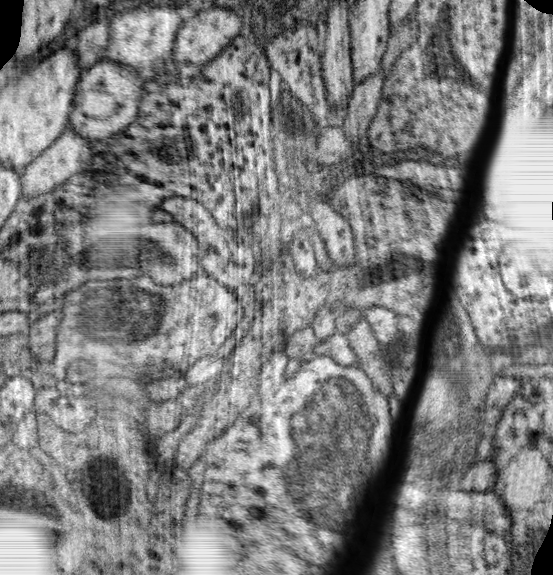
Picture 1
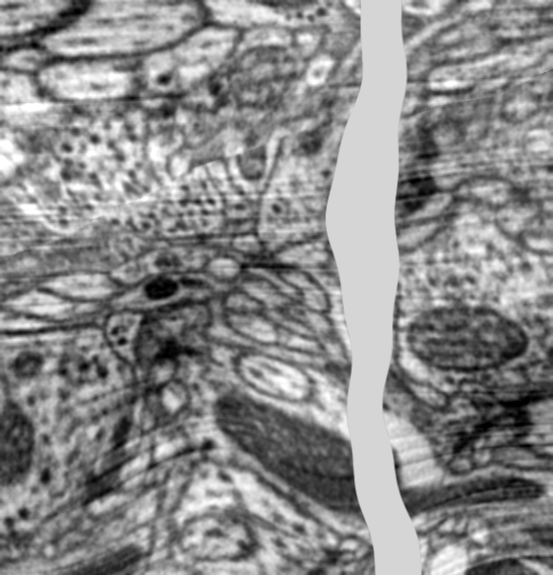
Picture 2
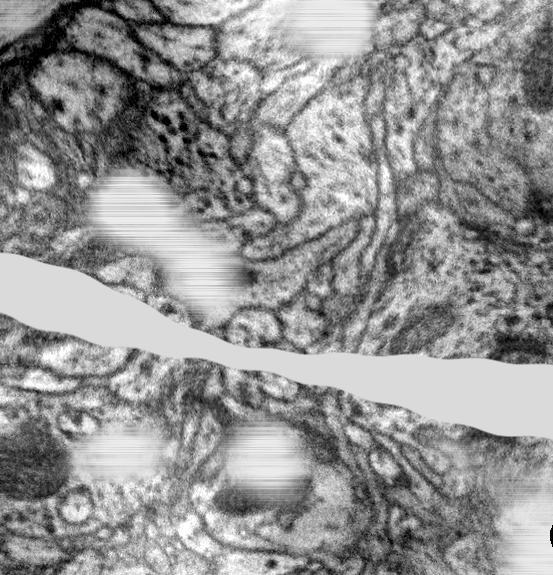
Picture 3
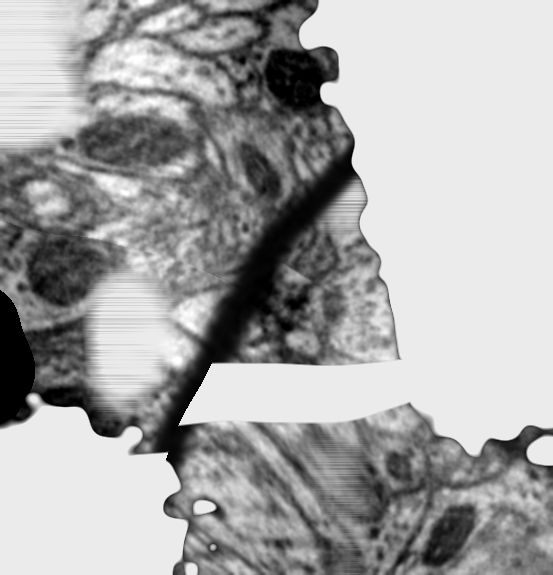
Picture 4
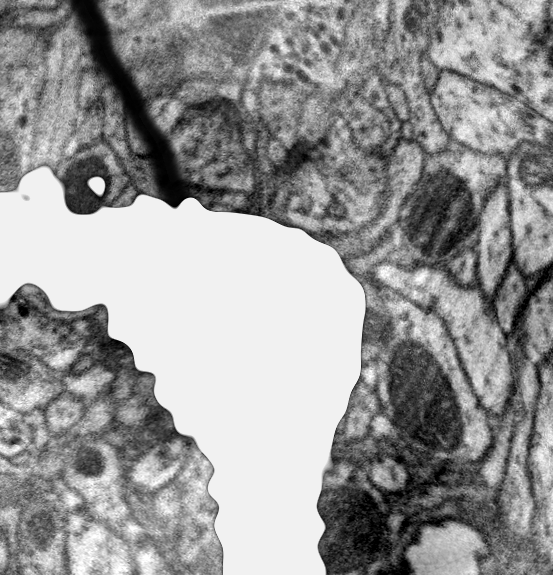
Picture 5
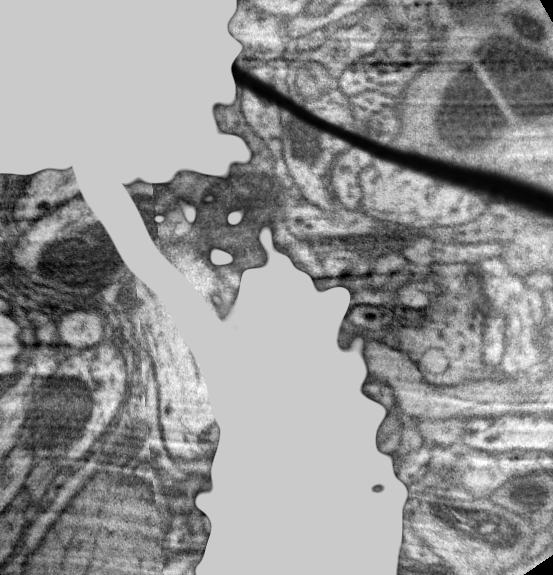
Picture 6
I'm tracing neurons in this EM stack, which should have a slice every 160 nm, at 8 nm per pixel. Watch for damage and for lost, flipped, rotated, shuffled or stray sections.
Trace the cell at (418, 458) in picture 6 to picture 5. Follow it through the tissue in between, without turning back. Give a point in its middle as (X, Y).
(91, 385)

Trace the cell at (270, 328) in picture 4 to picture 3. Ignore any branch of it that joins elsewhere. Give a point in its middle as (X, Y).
(350, 290)

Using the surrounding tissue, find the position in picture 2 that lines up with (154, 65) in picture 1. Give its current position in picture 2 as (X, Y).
(5, 113)

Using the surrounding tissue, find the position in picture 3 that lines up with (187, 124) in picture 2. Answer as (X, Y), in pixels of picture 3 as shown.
(230, 88)

